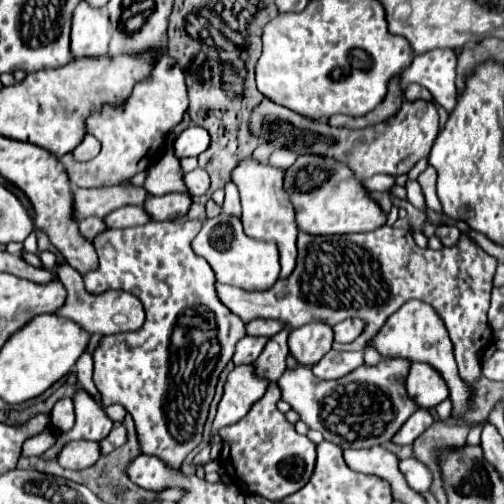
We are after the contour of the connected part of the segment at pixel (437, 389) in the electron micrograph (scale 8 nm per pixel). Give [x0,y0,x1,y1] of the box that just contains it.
[405,364,449,408]

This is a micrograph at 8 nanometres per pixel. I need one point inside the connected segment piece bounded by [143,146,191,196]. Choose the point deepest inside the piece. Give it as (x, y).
(165, 176)

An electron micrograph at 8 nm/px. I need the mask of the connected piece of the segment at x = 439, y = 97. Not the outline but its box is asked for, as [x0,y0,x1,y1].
[401,48,457,112]

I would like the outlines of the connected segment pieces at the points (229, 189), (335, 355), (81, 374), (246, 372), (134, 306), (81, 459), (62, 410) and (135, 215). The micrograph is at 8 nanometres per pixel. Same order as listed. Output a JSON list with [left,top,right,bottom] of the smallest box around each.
[[222,182,241,218],[313,352,363,380],[75,352,99,400],[213,364,269,434],[55,262,143,336],[57,442,99,470],[51,398,75,432],[103,204,147,228]]

